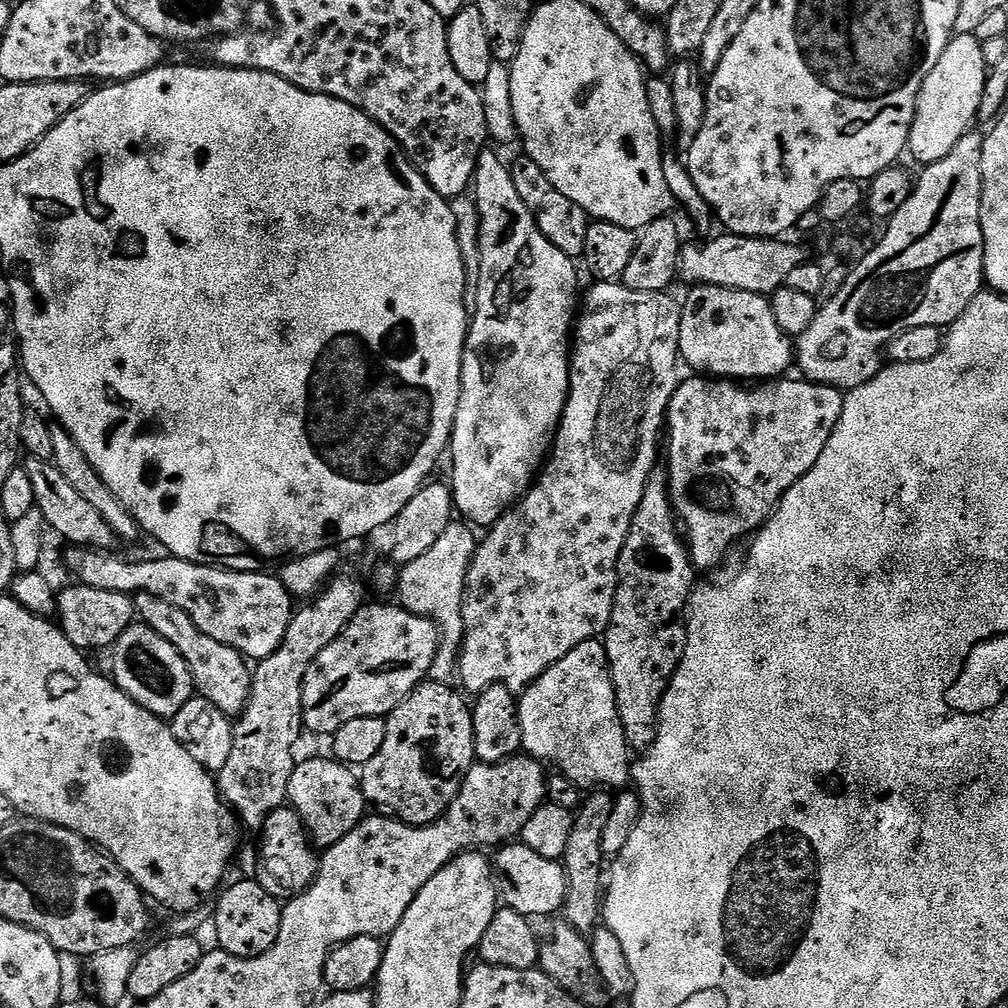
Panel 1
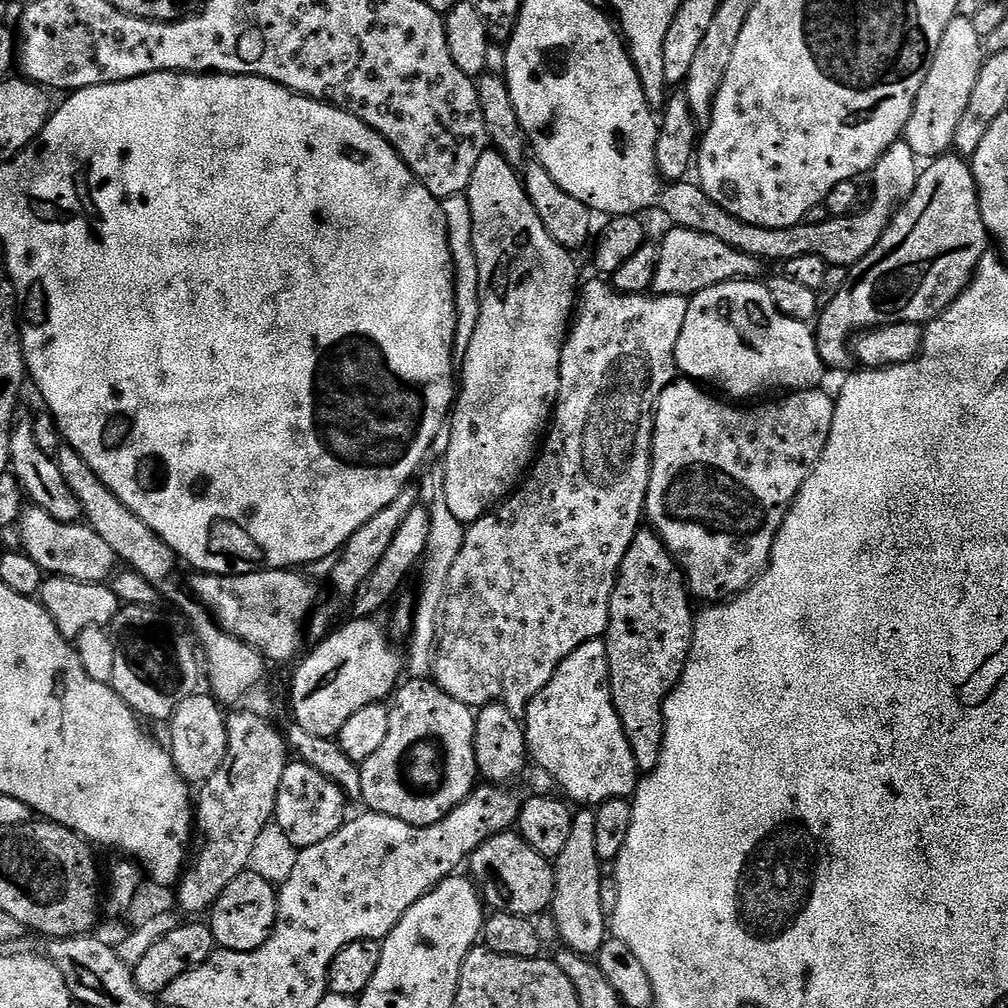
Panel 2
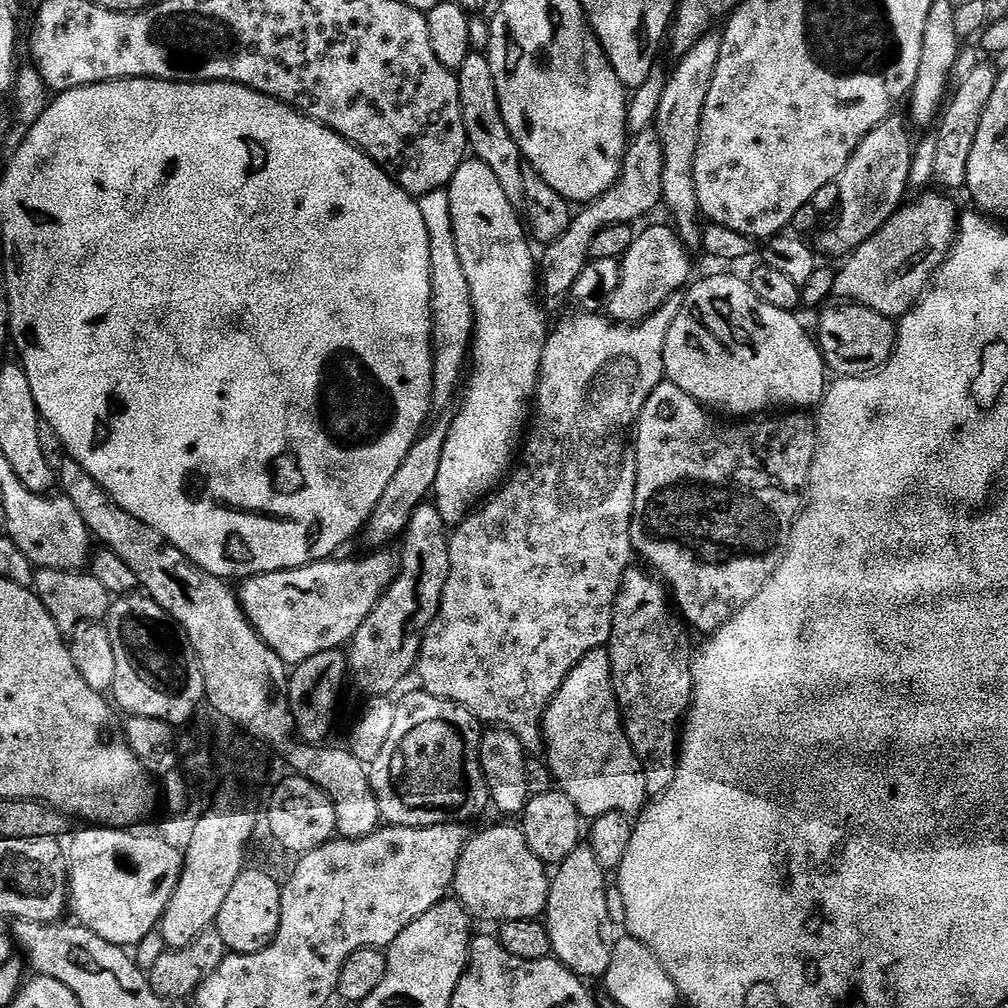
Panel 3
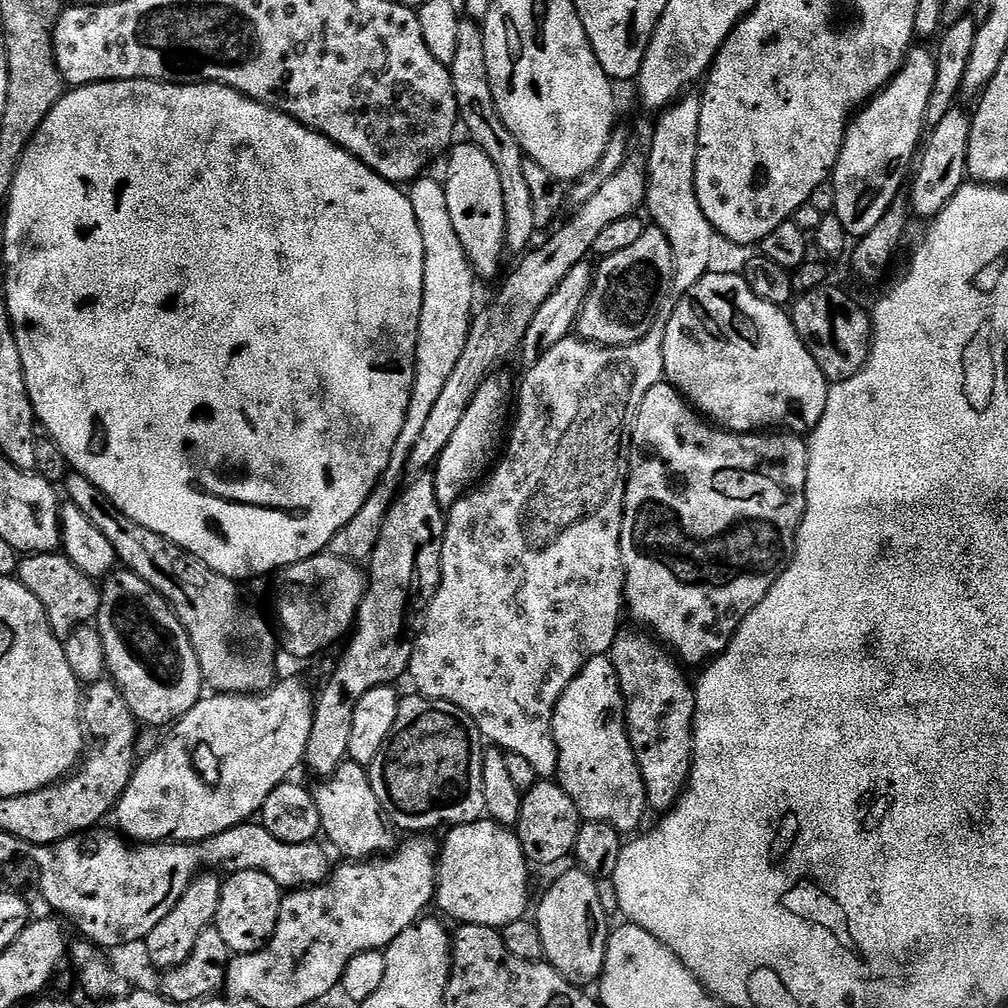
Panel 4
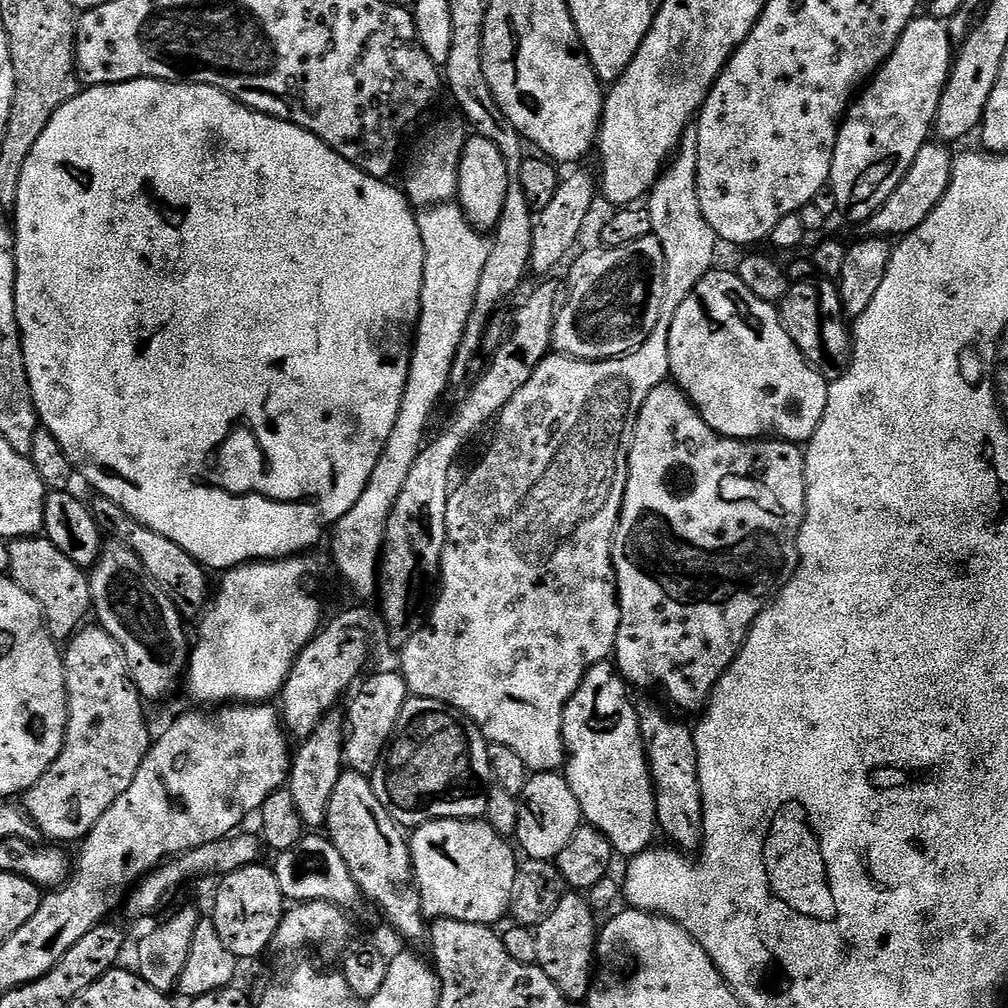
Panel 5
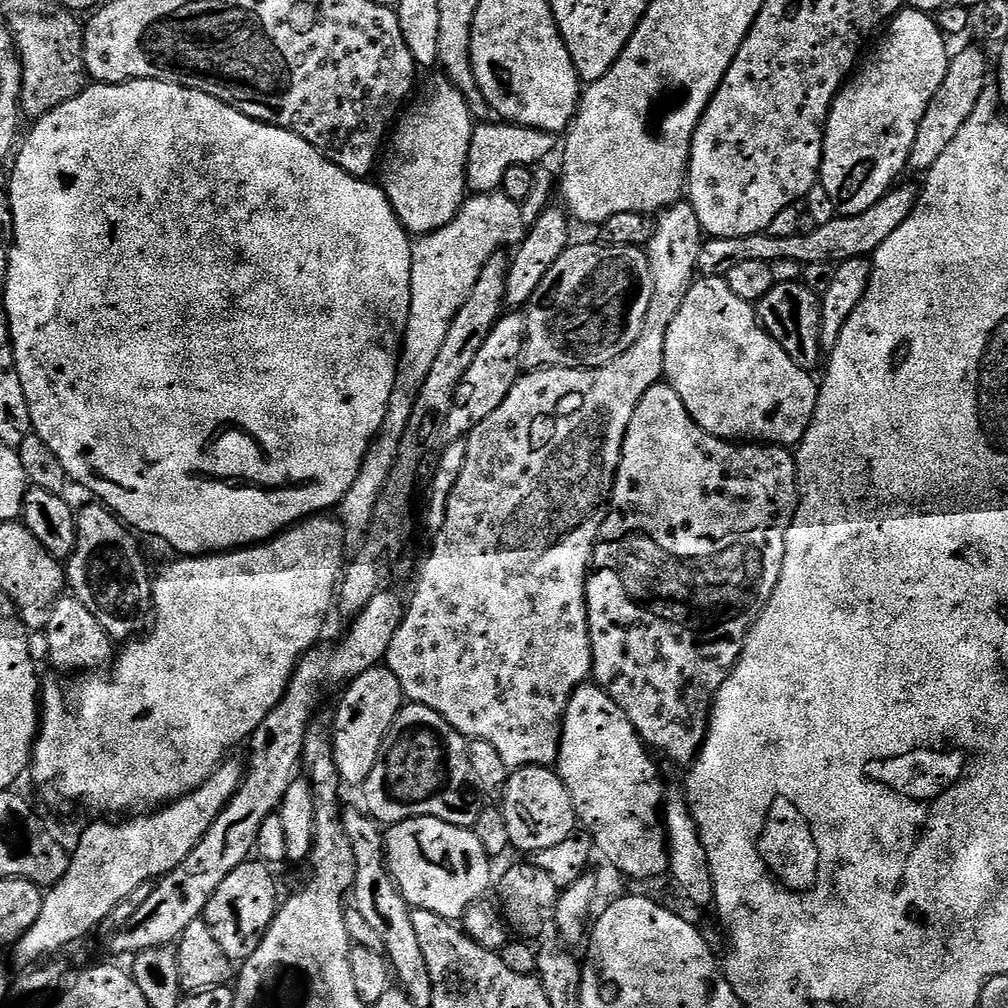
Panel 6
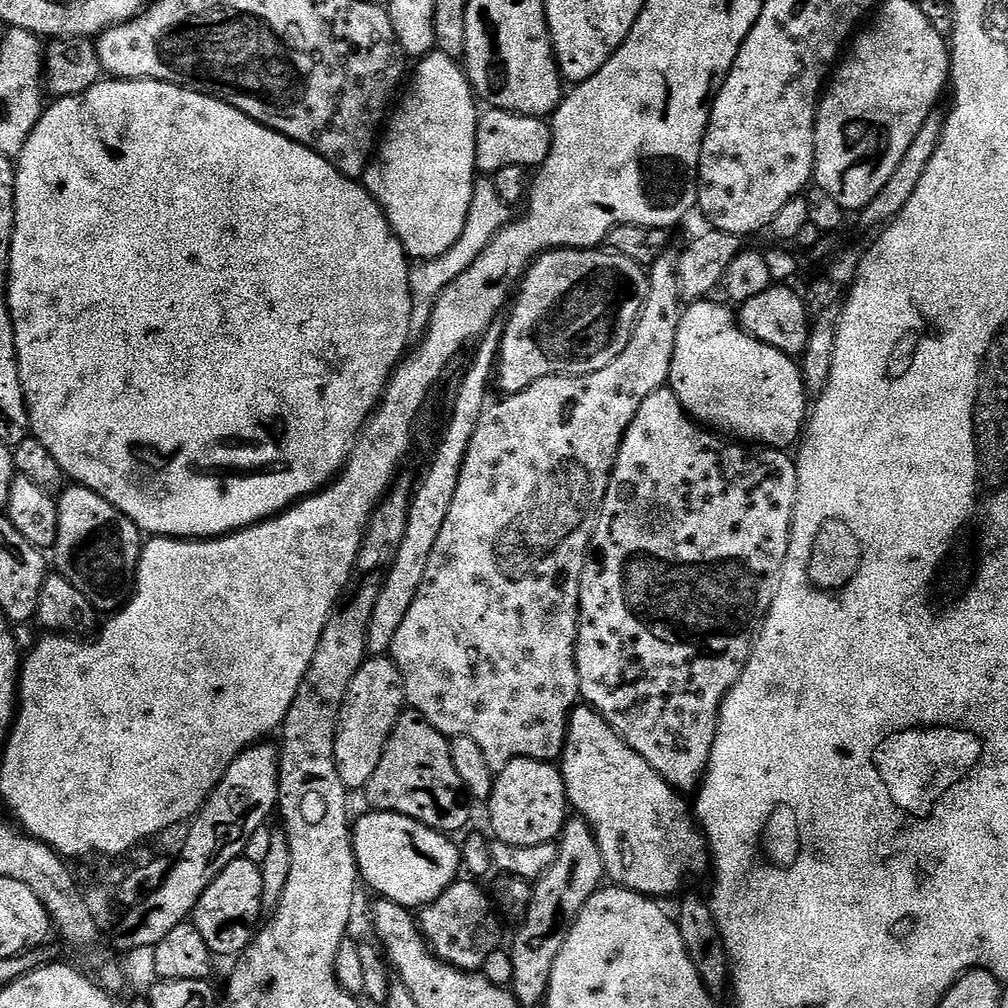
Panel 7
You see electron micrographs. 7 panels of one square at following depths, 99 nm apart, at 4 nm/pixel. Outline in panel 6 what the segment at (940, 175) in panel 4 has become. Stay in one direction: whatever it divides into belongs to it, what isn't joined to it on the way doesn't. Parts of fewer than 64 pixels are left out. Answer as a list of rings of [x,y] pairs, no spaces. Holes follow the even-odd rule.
[[[901,183],[893,187],[887,196],[883,196],[870,210],[862,210],[862,214],[841,216],[837,214],[832,221],[825,225],[818,225],[814,234],[795,235],[790,238],[774,238],[767,232],[750,234],[746,238],[718,238],[705,239],[702,250],[698,254],[698,272],[700,276],[723,276],[738,262],[766,262],[774,263],[778,258],[790,258],[799,264],[813,264],[814,262],[839,262],[850,258],[871,257],[873,252],[910,218],[918,203],[918,188],[912,184]]]

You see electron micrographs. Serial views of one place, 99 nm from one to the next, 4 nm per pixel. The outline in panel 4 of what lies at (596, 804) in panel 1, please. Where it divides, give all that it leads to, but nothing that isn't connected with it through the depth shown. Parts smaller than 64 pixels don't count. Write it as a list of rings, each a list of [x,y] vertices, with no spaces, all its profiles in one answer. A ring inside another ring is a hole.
[[[578,866],[564,872],[544,892],[540,905],[535,905],[534,919],[542,934],[544,960],[578,988],[595,985],[604,969],[606,946],[610,943],[610,923],[604,913],[601,885]]]

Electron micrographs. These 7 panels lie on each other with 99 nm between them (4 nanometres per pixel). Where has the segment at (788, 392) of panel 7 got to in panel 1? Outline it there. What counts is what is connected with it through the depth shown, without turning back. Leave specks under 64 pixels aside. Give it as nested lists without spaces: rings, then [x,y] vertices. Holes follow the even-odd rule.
[[[702,284],[691,289],[684,300],[684,312],[680,317],[680,354],[683,363],[696,368],[697,373],[712,378],[731,378],[736,382],[764,382],[769,378],[780,378],[794,364],[794,344],[774,322],[774,310],[765,306],[765,297],[753,292],[739,292],[733,288],[719,288],[713,284]]]

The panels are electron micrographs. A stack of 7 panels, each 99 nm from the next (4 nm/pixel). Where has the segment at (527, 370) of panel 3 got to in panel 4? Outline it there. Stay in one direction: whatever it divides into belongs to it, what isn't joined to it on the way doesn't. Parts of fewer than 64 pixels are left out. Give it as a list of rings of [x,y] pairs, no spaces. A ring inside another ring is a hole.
[[[457,143],[446,156],[448,180],[445,179],[443,185],[450,219],[477,277],[496,276],[500,272],[500,259],[506,256],[506,210],[502,206],[502,182],[498,178],[498,170],[494,170],[494,162],[490,162],[477,145],[463,143]],[[493,374],[482,382],[478,394],[474,394],[474,402],[470,402],[470,410],[466,410],[458,430],[454,430],[450,442],[446,442],[446,450],[442,450],[442,454],[435,462],[436,493],[441,508],[445,510],[451,508],[455,500],[460,499],[485,475],[486,469],[493,463],[501,447],[502,437],[510,420],[510,400],[508,404],[507,382],[499,380],[498,377],[499,375]]]

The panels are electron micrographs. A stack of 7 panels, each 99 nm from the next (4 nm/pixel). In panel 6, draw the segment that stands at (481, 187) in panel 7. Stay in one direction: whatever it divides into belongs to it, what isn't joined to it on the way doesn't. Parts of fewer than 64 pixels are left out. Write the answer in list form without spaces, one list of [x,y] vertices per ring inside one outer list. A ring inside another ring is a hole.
[[[502,190],[477,193],[465,199],[460,212],[446,226],[419,237],[413,243],[410,318],[404,331],[390,406],[380,433],[368,447],[366,458],[358,470],[358,478],[354,478],[354,486],[350,486],[338,505],[340,527],[349,545],[359,545],[370,526],[374,502],[378,502],[378,494],[382,494],[382,486],[386,486],[386,477],[398,456],[398,442],[402,442],[402,434],[406,434],[406,422],[410,422],[410,410],[414,410],[418,390],[422,390],[422,382],[426,382],[434,366],[434,358],[438,358],[438,350],[442,350],[442,342],[446,342],[446,334],[458,310],[466,302],[470,290],[474,290],[474,282],[478,282],[482,266],[486,266],[486,262],[490,262],[498,250],[504,250],[507,244],[516,246],[523,241],[528,220],[525,220],[522,211],[523,207]]]

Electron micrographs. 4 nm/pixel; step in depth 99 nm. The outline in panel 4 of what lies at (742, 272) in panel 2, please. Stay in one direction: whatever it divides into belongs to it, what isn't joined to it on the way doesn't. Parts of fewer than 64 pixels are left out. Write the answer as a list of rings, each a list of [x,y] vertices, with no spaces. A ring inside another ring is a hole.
[[[645,227],[642,238],[638,238],[638,242],[633,242],[627,250],[622,250],[618,254],[603,257],[595,265],[592,289],[588,291],[580,316],[576,319],[575,331],[579,339],[590,344],[598,344],[601,348],[626,348],[637,344],[652,325],[652,319],[656,316],[656,311],[660,309],[660,302],[670,287],[671,279],[672,247],[670,242],[666,234],[662,234],[660,228]]]

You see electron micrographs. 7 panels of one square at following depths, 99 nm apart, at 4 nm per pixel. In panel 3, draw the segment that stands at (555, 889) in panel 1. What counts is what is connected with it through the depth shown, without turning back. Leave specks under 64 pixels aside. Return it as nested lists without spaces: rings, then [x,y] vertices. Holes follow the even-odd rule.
[[[500,822],[497,828],[488,828],[469,839],[456,863],[456,873],[451,891],[455,899],[459,900],[473,917],[481,916],[484,920],[534,920],[543,917],[545,908],[548,907],[548,886],[550,872],[543,860],[530,850],[523,831],[519,827],[511,828],[511,823]]]

